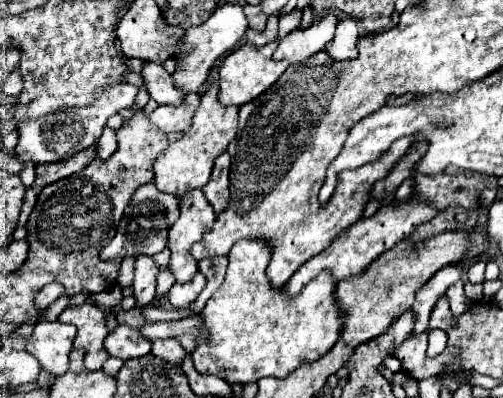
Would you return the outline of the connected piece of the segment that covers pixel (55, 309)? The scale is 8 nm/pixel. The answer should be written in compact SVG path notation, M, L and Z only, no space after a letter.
M61 295L61 297L49 307L49 311L47 311L47 309L43 311L43 319L47 319L47 321L55 321L55 319L61 315L61 311L69 305L69 299L71 299L69 295Z

